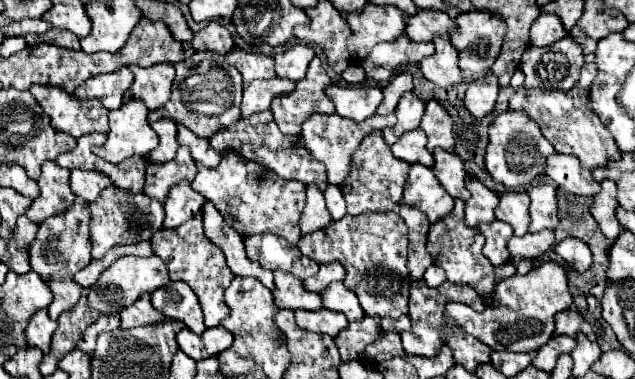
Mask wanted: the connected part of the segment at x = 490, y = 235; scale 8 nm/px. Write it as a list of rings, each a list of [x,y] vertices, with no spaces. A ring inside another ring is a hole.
[[[491,221],[491,223],[483,223],[481,227],[477,227],[483,235],[485,235],[485,245],[483,245],[483,253],[485,257],[501,267],[509,261],[509,251],[507,251],[507,239],[513,235],[511,225],[503,223],[503,221]]]

